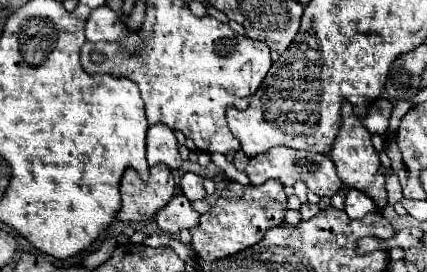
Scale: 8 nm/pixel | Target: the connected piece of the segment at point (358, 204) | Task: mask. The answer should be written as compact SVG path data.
M351 189L347 193L347 199L345 199L345 213L351 217L351 219L363 219L367 213L373 213L377 211L377 205L373 203L371 197L367 197L365 193L357 191L357 189Z

